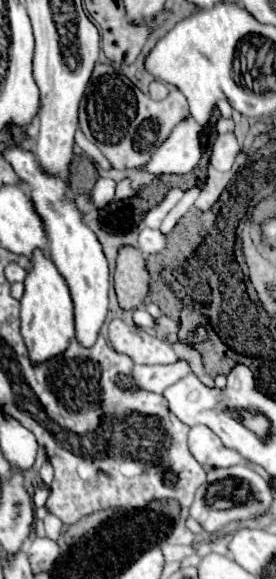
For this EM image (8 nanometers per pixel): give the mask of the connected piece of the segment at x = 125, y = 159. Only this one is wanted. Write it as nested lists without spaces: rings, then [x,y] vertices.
[[[96,64],[80,102],[80,130],[116,170],[138,170],[146,166],[154,150],[168,138],[172,126],[186,114],[188,104],[180,90],[172,90],[168,98],[156,102],[144,96],[132,82],[128,86],[128,78],[118,74],[110,64]]]

